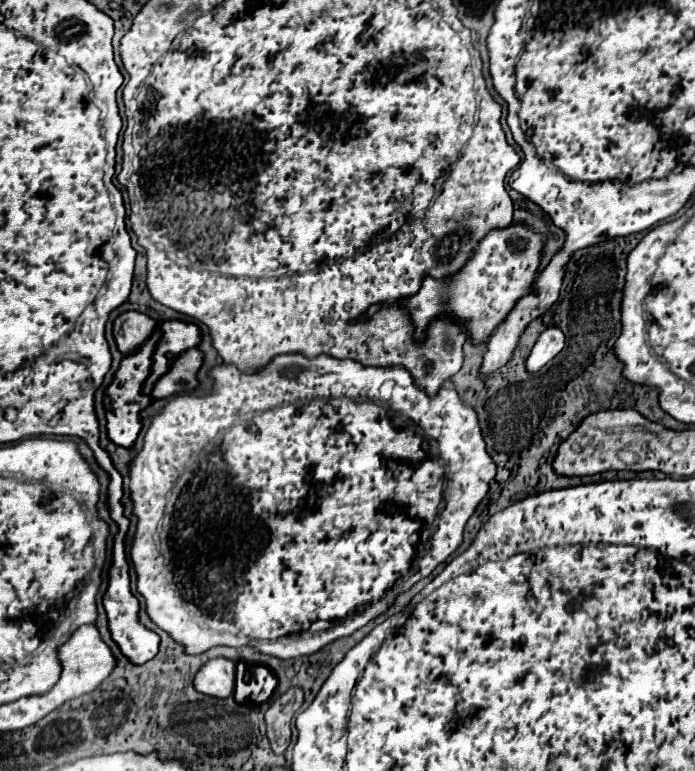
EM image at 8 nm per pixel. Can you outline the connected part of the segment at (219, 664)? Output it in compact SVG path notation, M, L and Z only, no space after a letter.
M228 658L208 660L194 676L194 688L206 696L224 698L234 692L236 664Z

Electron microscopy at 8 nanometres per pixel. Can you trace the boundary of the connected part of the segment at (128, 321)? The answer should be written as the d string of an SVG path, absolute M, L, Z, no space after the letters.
M124 312L114 320L114 338L118 350L124 356L130 356L142 348L142 344L154 334L156 320L140 312Z

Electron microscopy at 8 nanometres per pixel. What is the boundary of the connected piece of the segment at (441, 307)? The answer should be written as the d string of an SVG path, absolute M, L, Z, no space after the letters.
M510 224L506 228L490 230L456 274L444 278L424 276L420 290L414 296L400 300L400 306L410 314L414 340L424 342L430 324L434 320L448 318L462 328L472 346L486 344L492 332L506 320L508 312L514 310L518 300L536 292L534 284L540 274L538 266L544 246L544 234L534 232L528 224Z

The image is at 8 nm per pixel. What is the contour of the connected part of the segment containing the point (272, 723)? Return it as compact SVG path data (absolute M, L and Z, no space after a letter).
M290 686L282 696L278 696L266 712L268 740L274 754L282 754L290 744L290 724L294 714L304 702L304 690L300 686Z

